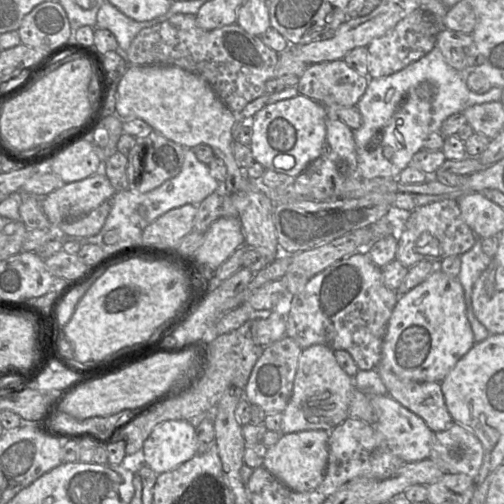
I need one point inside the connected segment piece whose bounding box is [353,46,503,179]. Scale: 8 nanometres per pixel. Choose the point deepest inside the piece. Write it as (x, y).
(399, 111)

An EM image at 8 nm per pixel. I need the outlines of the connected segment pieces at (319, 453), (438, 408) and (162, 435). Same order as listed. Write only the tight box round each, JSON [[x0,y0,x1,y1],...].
[[263,430,329,492],[376,361,453,432],[143,420,196,475]]

